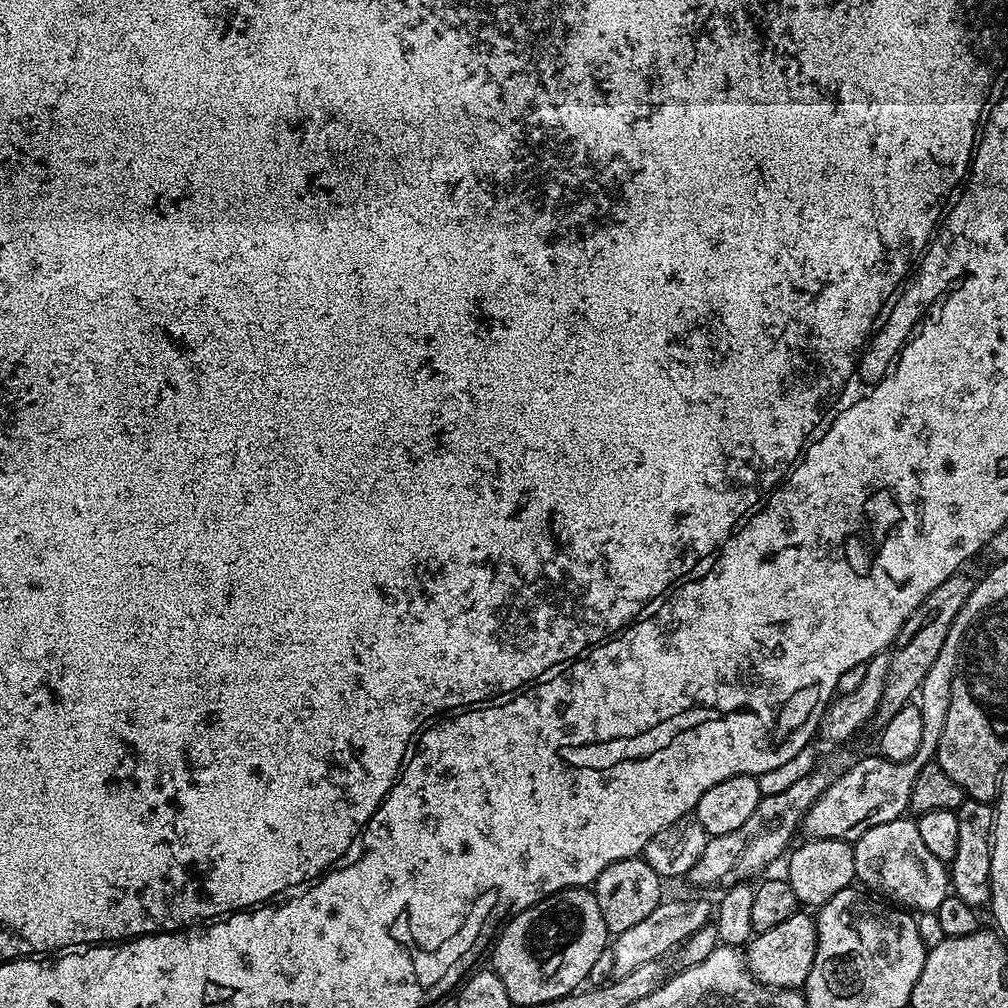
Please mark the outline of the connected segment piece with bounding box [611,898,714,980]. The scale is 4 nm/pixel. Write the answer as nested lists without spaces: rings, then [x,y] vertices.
[[[661,899],[658,906],[654,906],[654,911],[642,922],[635,926],[630,926],[630,930],[622,930],[615,933],[614,943],[611,945],[614,954],[615,979],[626,978],[626,974],[638,970],[645,962],[654,962],[667,957],[667,952],[689,940],[695,932],[702,930],[713,919],[714,912],[704,900],[668,900]]]

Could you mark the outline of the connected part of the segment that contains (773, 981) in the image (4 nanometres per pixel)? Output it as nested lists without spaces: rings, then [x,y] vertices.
[[[798,910],[790,918],[786,918],[786,922],[781,922],[779,926],[774,926],[765,932],[757,932],[748,941],[746,951],[743,953],[744,962],[758,982],[769,984],[771,988],[803,989],[806,978],[810,974],[810,966],[814,964],[814,950],[816,949],[816,921],[804,912],[807,911]]]

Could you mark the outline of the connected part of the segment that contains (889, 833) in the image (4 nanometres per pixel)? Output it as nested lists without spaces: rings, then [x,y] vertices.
[[[908,819],[882,822],[882,826],[866,830],[866,834],[854,841],[856,880],[865,889],[905,910],[916,914],[936,912],[938,906],[942,906],[944,899],[950,895],[950,872],[922,843],[916,820]]]

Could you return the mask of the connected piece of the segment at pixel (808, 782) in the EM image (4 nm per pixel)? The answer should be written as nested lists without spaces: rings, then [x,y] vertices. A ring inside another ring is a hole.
[[[832,756],[813,772],[798,777],[785,792],[776,792],[773,796],[761,795],[758,810],[754,810],[754,814],[750,814],[750,818],[746,818],[738,830],[730,830],[730,834],[709,836],[706,850],[702,850],[702,858],[698,858],[698,862],[694,862],[688,871],[687,883],[697,884],[700,888],[708,888],[713,884],[716,890],[723,890],[734,884],[751,881],[751,876],[759,877],[763,868],[770,867],[780,855],[783,857],[789,851],[793,843],[792,835],[798,832],[810,806],[832,785],[845,764],[842,757]]]

